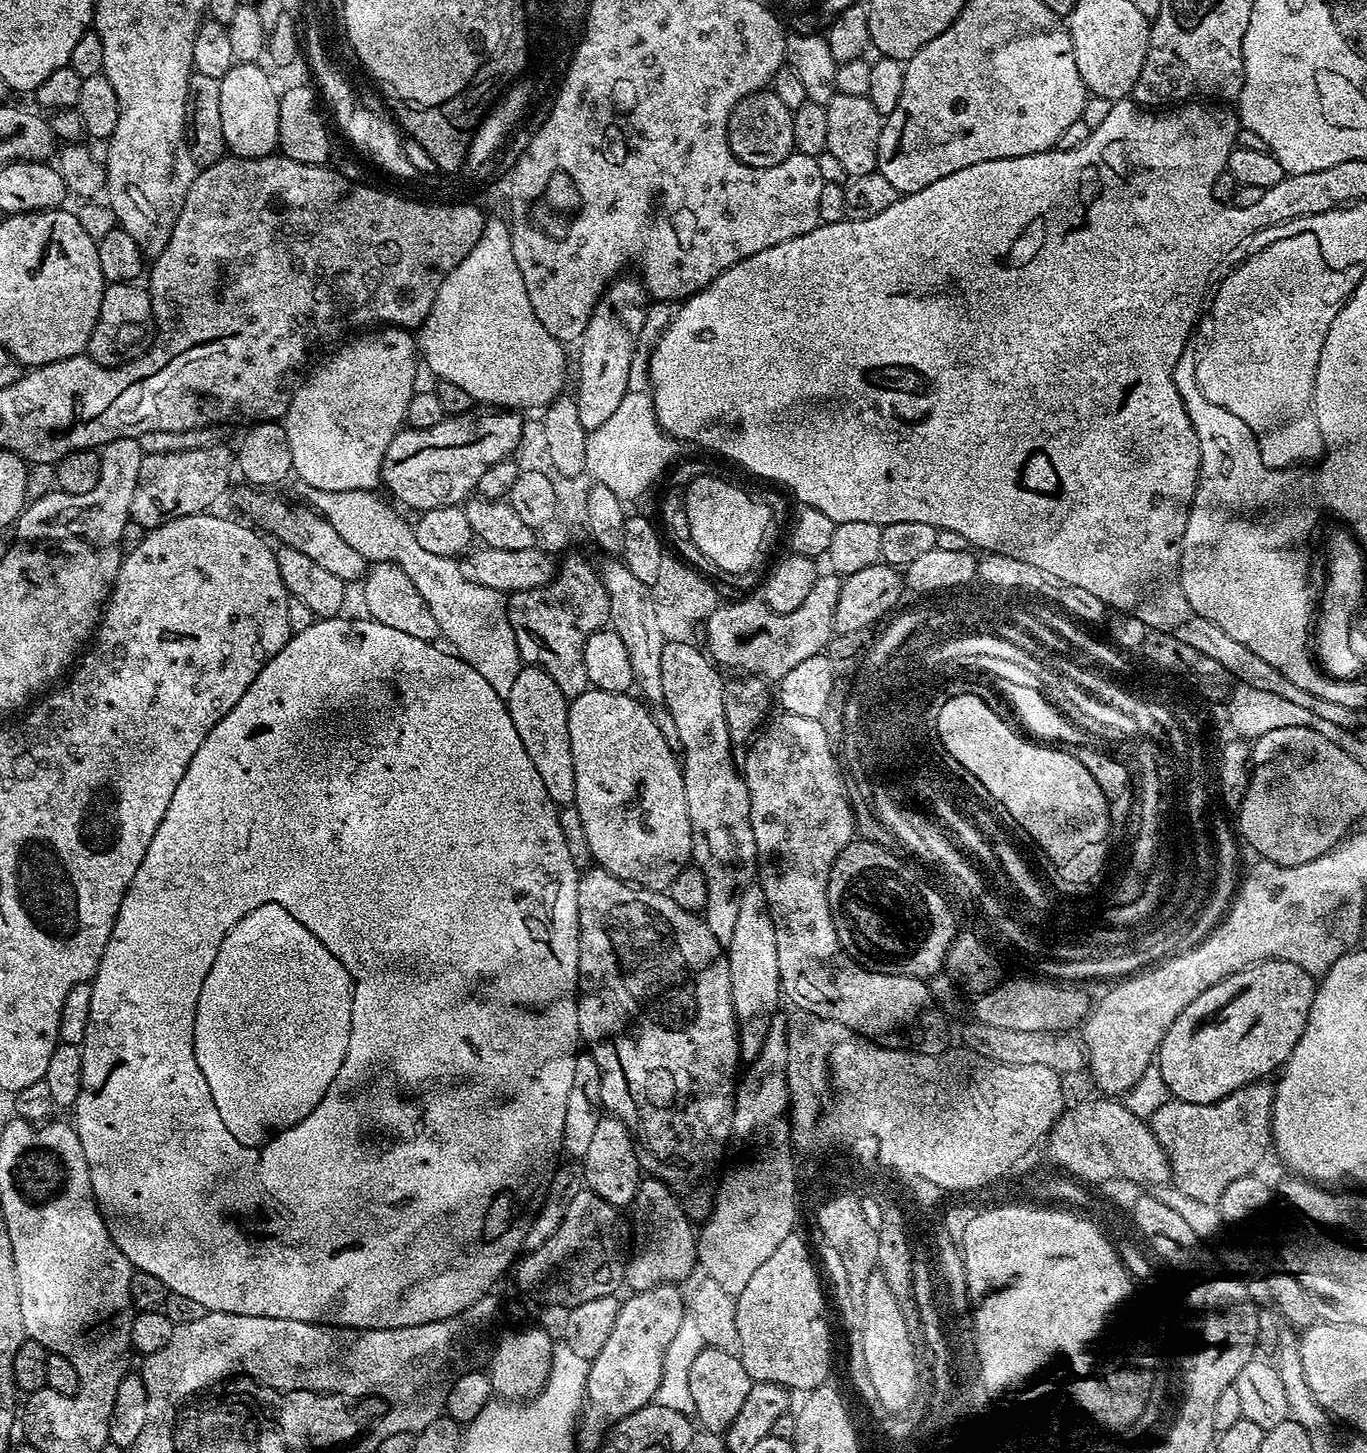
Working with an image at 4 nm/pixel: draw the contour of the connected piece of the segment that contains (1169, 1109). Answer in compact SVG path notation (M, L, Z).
M1263 1083L1248 1084L1244 1088L1238 1089L1234 1094L1230 1094L1221 1100L1194 1100L1189 1096L1182 1096L1179 1094L1172 1094L1168 1101L1162 1103L1154 1110L1150 1110L1150 1114L1145 1116L1142 1120L1142 1126L1147 1134L1151 1143L1154 1145L1155 1151L1162 1157L1165 1167L1169 1168L1168 1184L1177 1192L1178 1195L1188 1198L1192 1202L1196 1202L1199 1209L1202 1210L1220 1210L1223 1209L1226 1198L1229 1197L1230 1190L1238 1182L1247 1180L1257 1175L1256 1167L1259 1166L1260 1160L1265 1159L1266 1156L1266 1129L1269 1127L1269 1105L1270 1105L1270 1092Z

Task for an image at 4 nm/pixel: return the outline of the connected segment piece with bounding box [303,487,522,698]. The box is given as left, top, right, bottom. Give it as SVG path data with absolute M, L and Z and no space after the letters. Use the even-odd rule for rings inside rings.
M310 487L303 491L309 500L305 501L324 516L326 522L334 526L338 538L358 550L364 560L372 564L396 563L406 572L440 627L440 636L452 643L451 651L474 666L474 670L478 670L478 674L482 674L482 678L486 678L487 684L494 689L494 694L508 697L522 661L510 626L505 593L473 580L465 569L464 572L460 569L459 559L428 553L418 543L415 527L409 521L407 524L383 495L376 496L380 494L366 490L318 490Z

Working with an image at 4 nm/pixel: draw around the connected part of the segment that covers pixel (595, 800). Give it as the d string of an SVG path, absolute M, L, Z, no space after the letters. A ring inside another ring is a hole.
M589 687L581 696L571 697L568 706L568 729L570 730L570 750L574 758L574 778L576 779L575 810L582 818L582 827L586 830L586 839L590 842L590 854L599 867L620 880L627 880L630 884L639 884L642 888L666 890L678 878L681 870L689 867L692 860L692 831L690 830L690 810L686 810L686 786L681 761L677 753L662 738L662 730L658 730L656 717L635 695L628 692L607 692Z

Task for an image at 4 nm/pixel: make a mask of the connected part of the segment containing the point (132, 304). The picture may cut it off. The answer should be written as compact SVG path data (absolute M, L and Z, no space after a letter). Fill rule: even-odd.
M139 283L108 284L102 294L98 318L88 339L86 355L104 368L117 368L137 360L156 340L156 319L147 287Z

